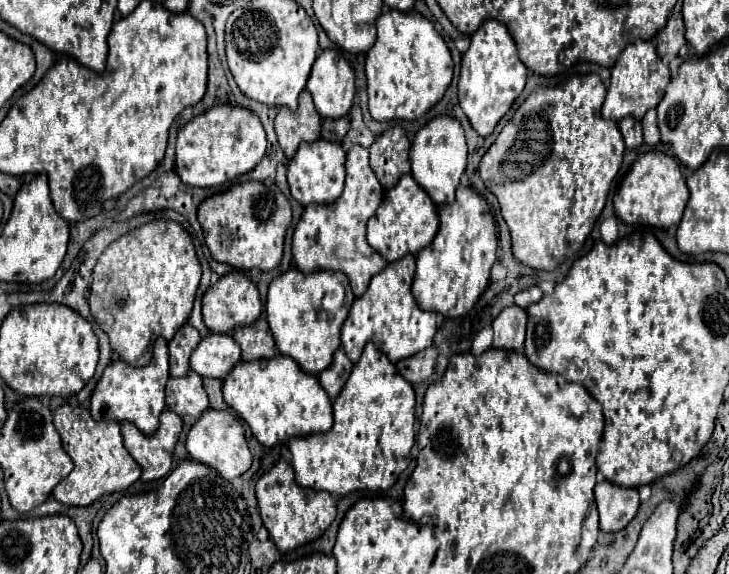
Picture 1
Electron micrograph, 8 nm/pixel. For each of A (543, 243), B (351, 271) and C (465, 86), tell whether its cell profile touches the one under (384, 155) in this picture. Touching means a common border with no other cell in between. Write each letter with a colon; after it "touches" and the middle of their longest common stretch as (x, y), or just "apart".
A: apart
B: touches (374, 172)
C: apart

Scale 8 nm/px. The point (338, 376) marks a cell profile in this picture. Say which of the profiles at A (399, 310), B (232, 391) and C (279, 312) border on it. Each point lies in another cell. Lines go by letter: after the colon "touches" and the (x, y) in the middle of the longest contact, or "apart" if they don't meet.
A: touches (346, 355)
B: touches (324, 389)
C: touches (330, 362)

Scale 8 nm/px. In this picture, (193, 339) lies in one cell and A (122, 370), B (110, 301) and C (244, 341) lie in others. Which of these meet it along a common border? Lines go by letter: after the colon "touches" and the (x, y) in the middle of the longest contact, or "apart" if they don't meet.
A: touches (168, 358)
B: touches (176, 331)
C: apart

